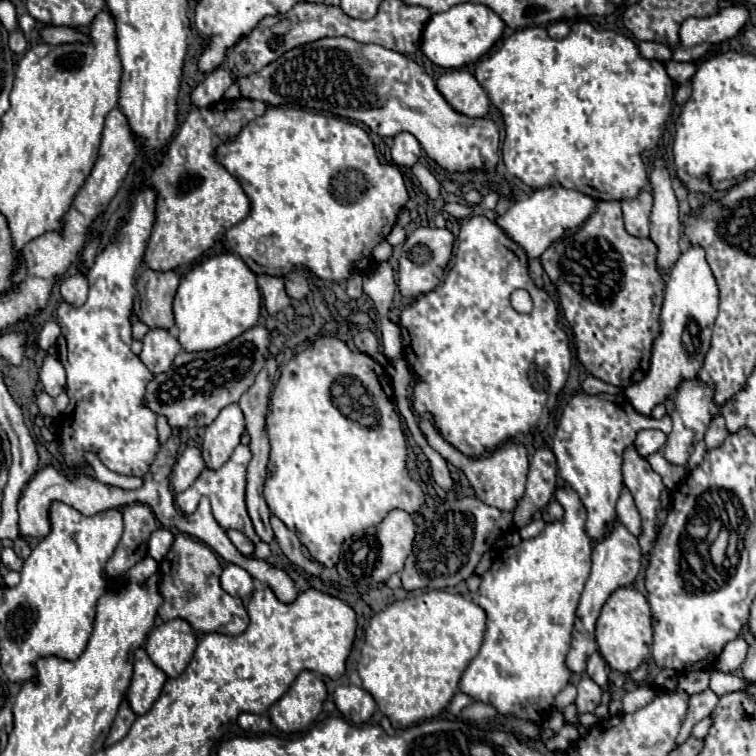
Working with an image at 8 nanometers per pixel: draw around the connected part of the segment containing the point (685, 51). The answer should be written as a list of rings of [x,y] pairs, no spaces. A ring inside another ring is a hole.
[[[742,5],[722,9],[718,15],[702,19],[686,19],[680,27],[680,47],[674,49],[674,61],[696,61],[712,45],[734,37],[750,19],[750,11]]]

